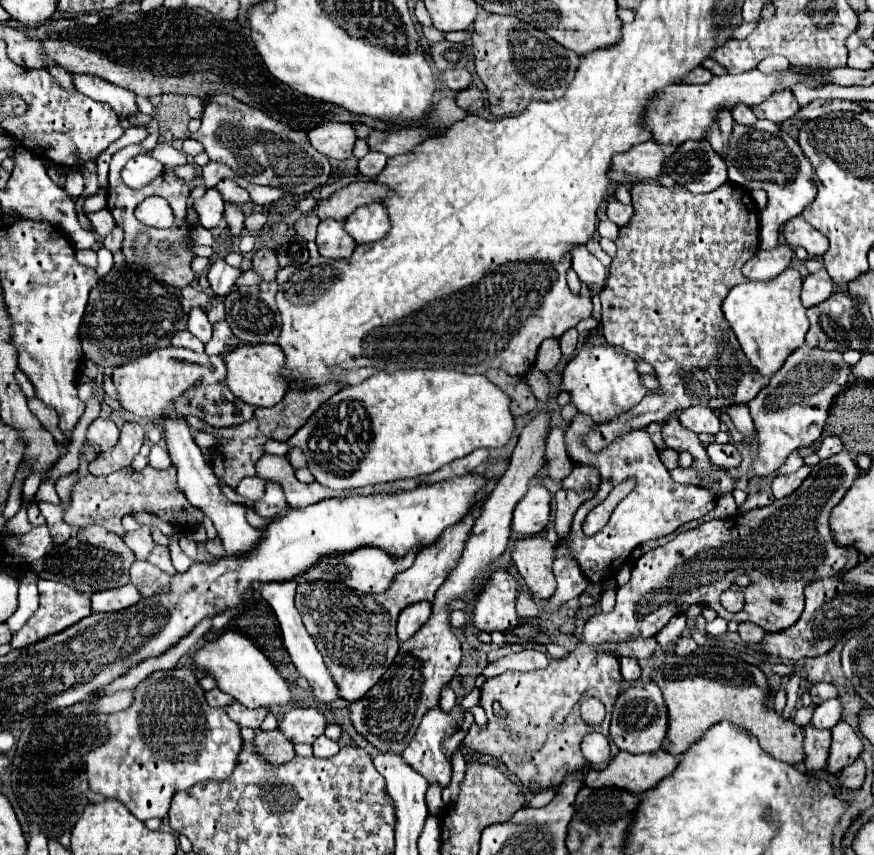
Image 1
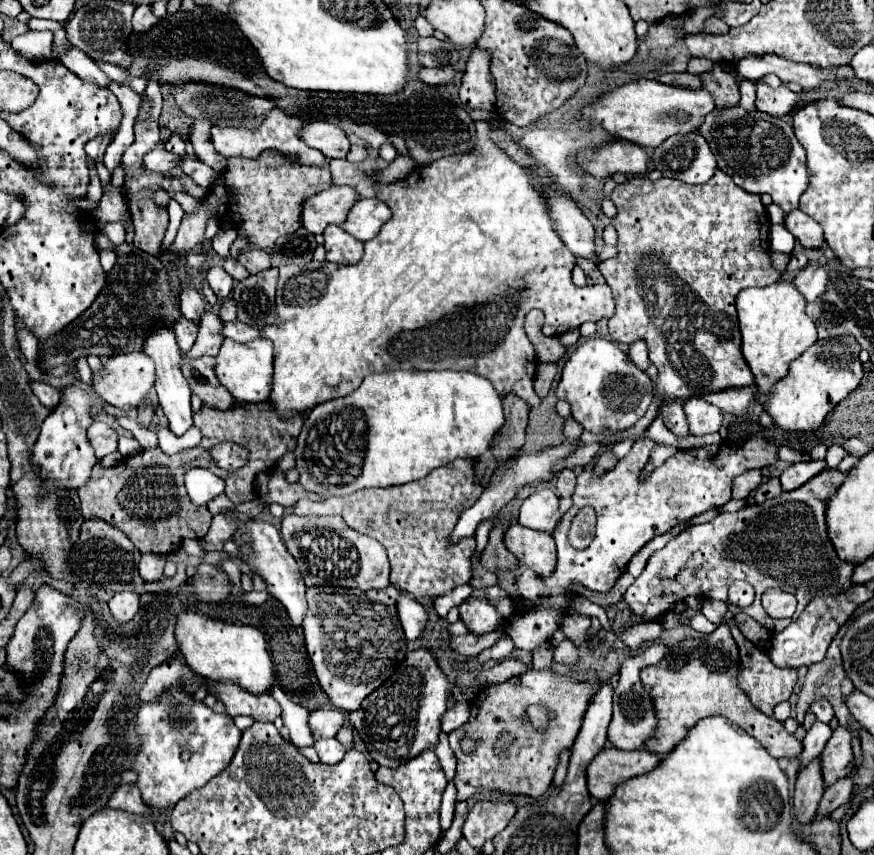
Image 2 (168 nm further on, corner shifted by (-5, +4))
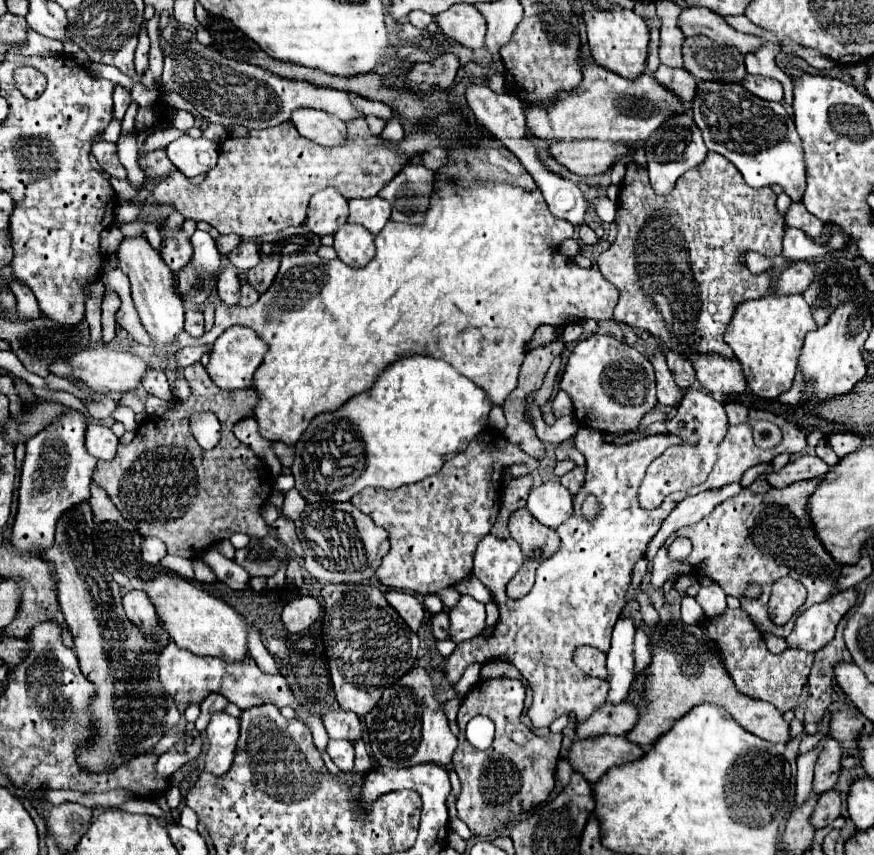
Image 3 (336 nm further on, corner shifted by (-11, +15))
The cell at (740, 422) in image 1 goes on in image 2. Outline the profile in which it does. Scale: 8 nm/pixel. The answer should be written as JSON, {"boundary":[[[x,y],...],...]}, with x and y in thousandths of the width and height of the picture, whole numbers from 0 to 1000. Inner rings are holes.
{"boundary":[[[838,454],[838,458],[817,458],[815,463],[805,463],[808,470],[822,475],[826,482],[840,487],[854,487],[858,470],[863,468],[860,454]]]}

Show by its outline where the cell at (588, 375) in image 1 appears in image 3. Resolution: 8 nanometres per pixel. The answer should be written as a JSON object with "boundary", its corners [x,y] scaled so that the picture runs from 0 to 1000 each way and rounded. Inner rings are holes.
{"boundary":[[[686,389],[659,401],[641,443],[641,455],[654,467],[659,495],[686,506],[725,504],[735,488],[753,474],[748,432],[741,418],[712,399]]]}

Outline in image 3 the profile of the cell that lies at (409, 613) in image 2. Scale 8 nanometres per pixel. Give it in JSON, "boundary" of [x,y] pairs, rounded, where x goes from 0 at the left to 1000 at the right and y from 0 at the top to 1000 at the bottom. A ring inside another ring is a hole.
{"boundary":[[[451,689],[451,691],[442,694],[442,703],[444,703],[444,708],[451,708],[455,719],[465,726],[465,731],[471,738],[478,738],[478,733],[483,731],[483,724],[485,724],[485,708],[476,696]]]}

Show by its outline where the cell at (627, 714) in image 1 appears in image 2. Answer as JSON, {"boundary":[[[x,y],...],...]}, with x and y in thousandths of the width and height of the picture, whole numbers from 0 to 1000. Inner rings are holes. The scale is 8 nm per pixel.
{"boundary":[[[746,753],[737,763],[730,763],[714,772],[714,777],[709,781],[709,798],[703,807],[703,837],[696,849],[696,865],[700,873],[705,873],[709,877],[732,877],[748,861],[751,842],[753,842],[748,821],[746,821],[746,814],[737,807],[730,788],[732,788],[732,781],[755,774],[762,767],[762,763],[764,763],[764,758],[760,753]]]}

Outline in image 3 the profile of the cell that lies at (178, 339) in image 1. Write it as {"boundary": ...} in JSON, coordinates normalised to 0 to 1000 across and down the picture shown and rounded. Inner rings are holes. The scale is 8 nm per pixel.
{"boundary":[[[215,361],[213,364],[213,378],[211,385],[220,392],[220,394],[229,394],[233,389],[233,371],[229,364],[224,361]]]}

